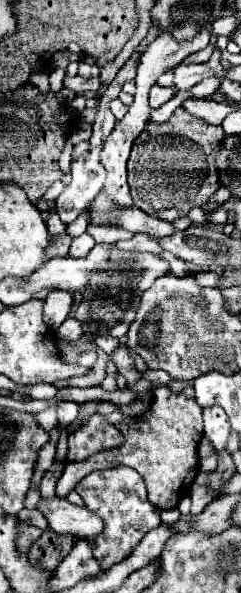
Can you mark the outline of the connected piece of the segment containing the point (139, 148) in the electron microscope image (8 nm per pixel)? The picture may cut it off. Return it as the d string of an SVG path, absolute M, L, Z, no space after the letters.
M177 108L163 124L149 122L135 140L127 164L133 204L145 214L167 222L187 216L191 208L205 204L221 186L215 156L223 140L225 134L221 126L193 118L183 108Z

